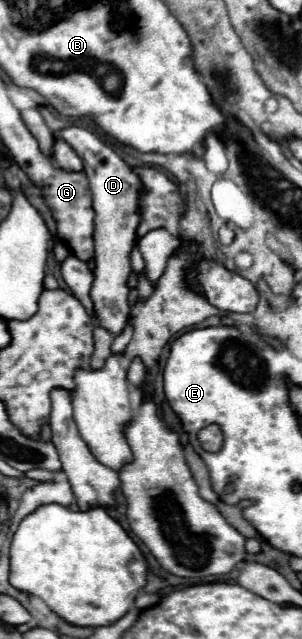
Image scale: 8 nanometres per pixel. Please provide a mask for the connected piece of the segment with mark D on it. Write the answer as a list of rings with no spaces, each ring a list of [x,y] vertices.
[[[70,126],[60,130],[60,138],[66,140],[76,154],[84,160],[84,172],[90,180],[90,192],[94,200],[94,242],[96,242],[96,268],[94,268],[94,284],[92,284],[92,300],[98,324],[112,334],[120,334],[130,316],[128,302],[128,276],[130,268],[130,252],[136,244],[136,230],[140,224],[140,192],[142,182],[132,172],[132,168],[96,134],[86,128]]]

